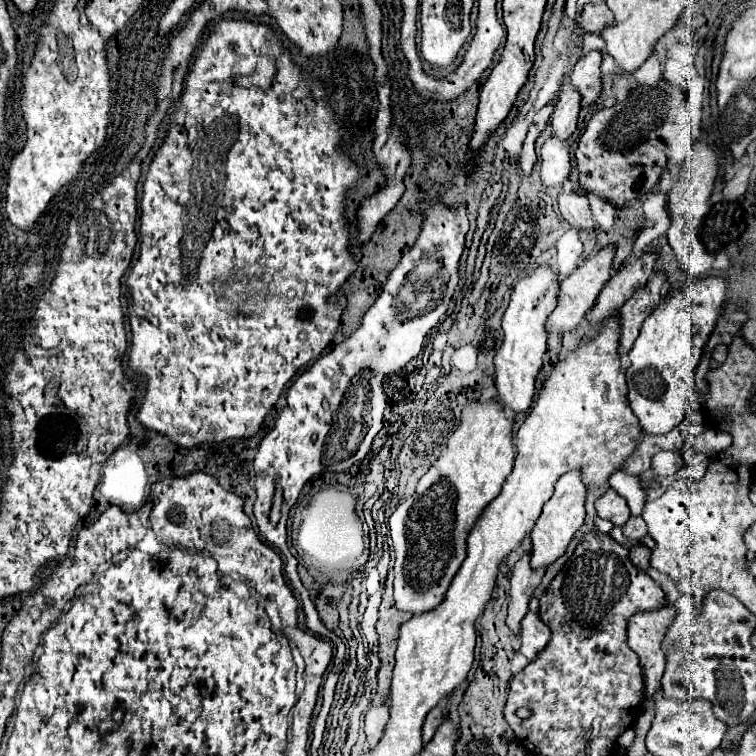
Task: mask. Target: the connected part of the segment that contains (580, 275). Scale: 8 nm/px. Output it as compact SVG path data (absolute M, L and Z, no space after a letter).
M607 244L605 248L601 248L597 254L591 254L579 268L573 270L571 276L567 276L561 282L561 294L559 294L559 304L557 308L551 312L549 320L547 320L547 332L549 334L563 334L567 330L575 330L575 326L587 316L587 312L595 306L595 300L601 292L601 288L607 284L609 270L613 264L613 256L615 256L615 246Z

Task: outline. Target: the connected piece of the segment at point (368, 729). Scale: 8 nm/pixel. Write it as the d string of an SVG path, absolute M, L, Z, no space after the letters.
M385 704L375 706L367 712L367 716L365 716L365 734L367 734L367 742L371 744L371 748L375 748L377 742L381 740L387 720L389 720L389 710L387 710Z

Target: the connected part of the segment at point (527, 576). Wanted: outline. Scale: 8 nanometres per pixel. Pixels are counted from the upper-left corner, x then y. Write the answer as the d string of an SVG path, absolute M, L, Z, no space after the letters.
M525 554L515 564L513 574L509 576L511 588L509 588L509 606L507 606L507 626L513 634L513 638L517 638L519 628L521 628L521 620L529 612L529 600L533 596L533 590L541 582L541 580L535 580L531 572L533 570L529 566L529 554Z

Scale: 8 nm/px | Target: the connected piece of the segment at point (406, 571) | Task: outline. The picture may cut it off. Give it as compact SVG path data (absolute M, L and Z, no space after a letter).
M497 398L487 402L467 400L461 412L461 422L447 440L445 450L425 472L419 488L415 488L415 494L399 504L389 518L389 530L395 546L395 604L399 610L419 614L435 608L443 600L443 592L465 560L465 540L485 506L499 496L505 478L513 470L513 458L513 420L505 416L503 404L499 404Z

